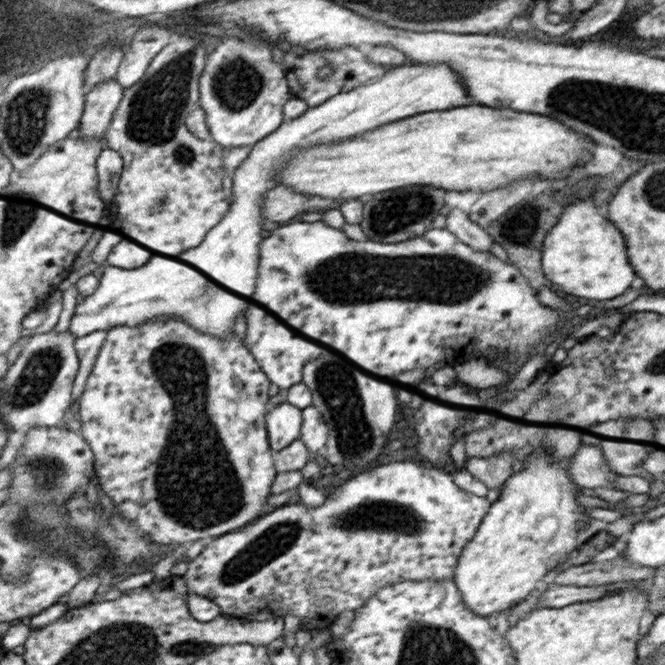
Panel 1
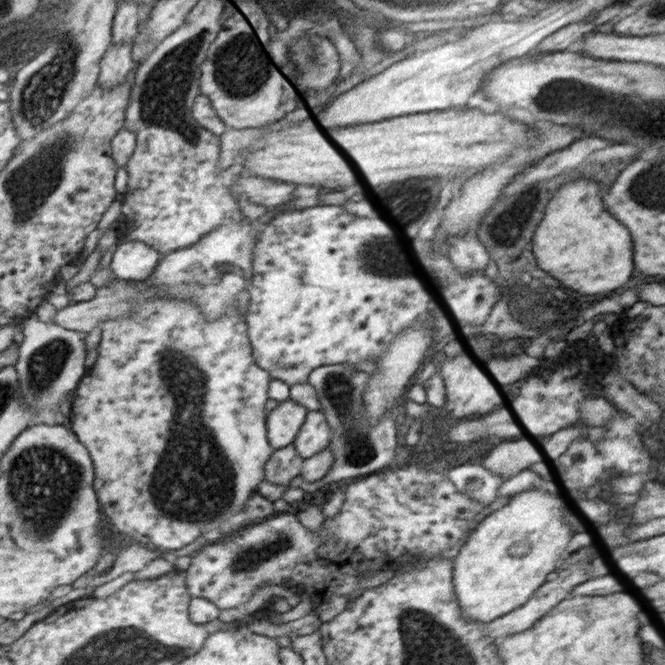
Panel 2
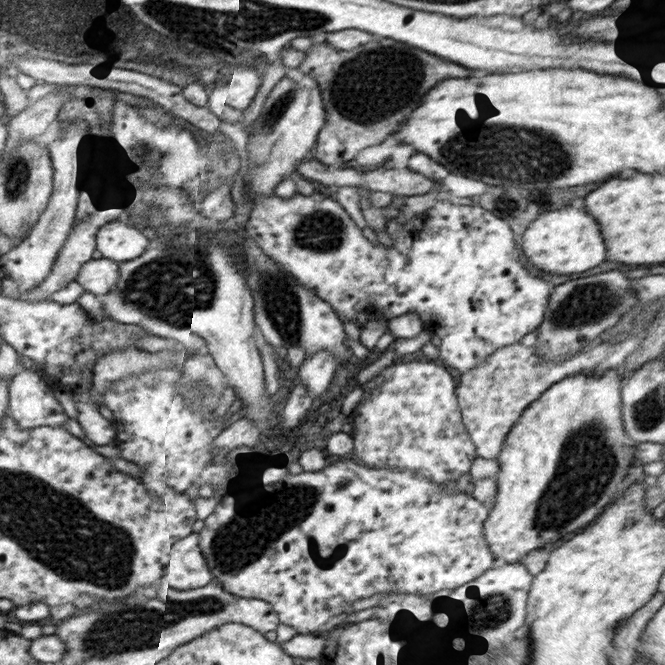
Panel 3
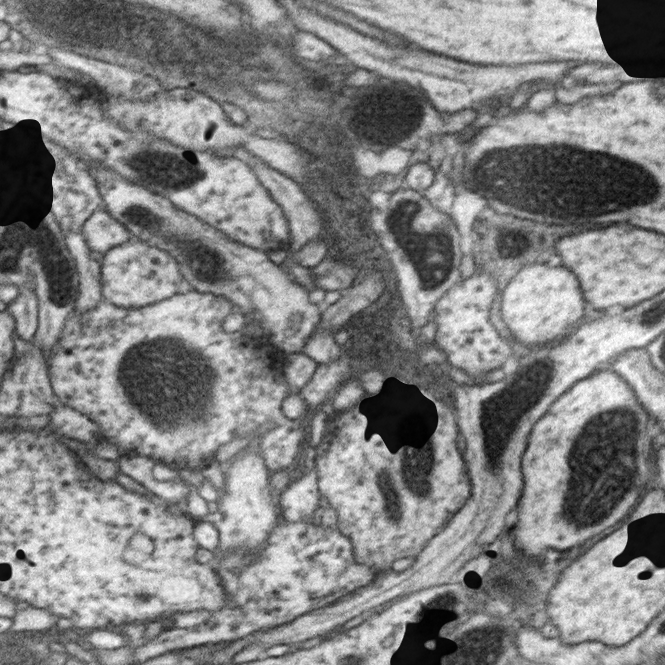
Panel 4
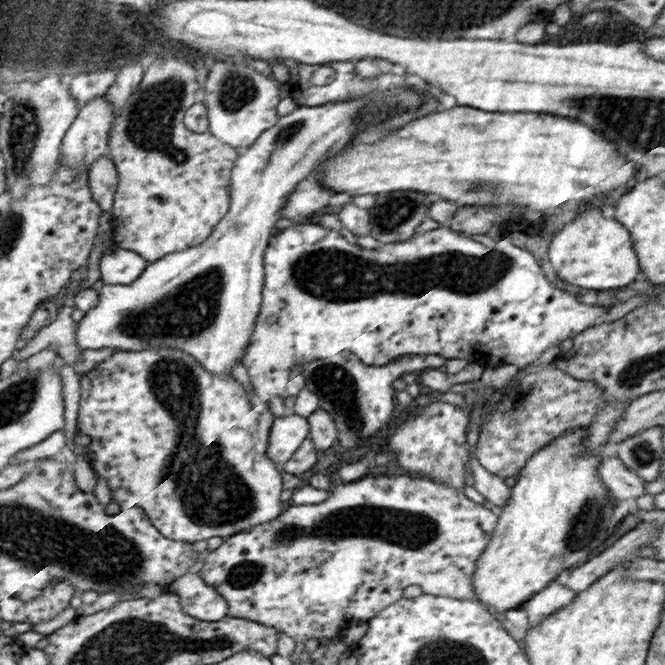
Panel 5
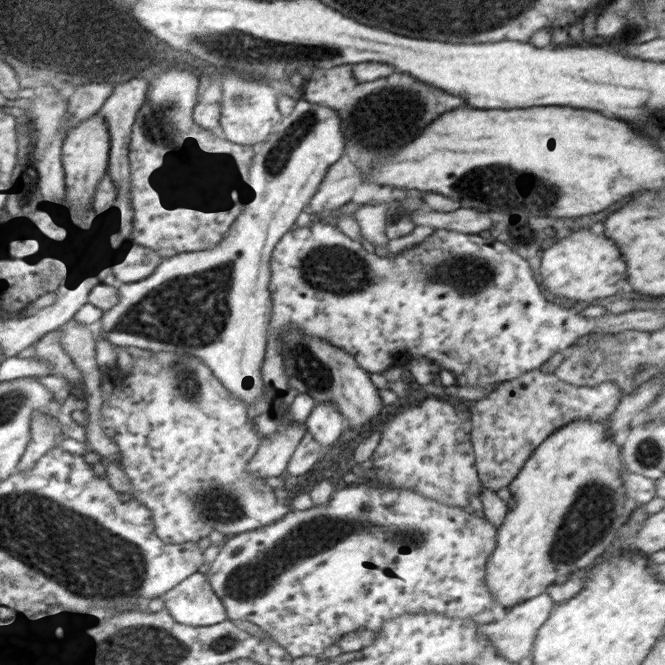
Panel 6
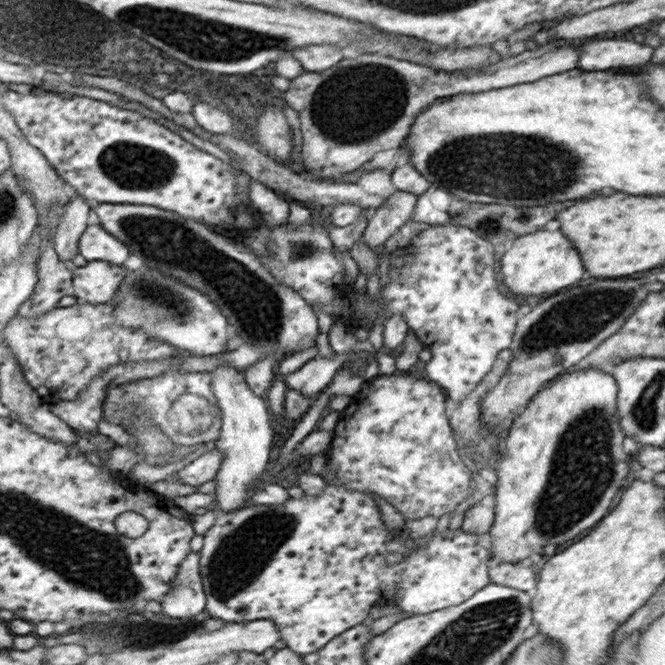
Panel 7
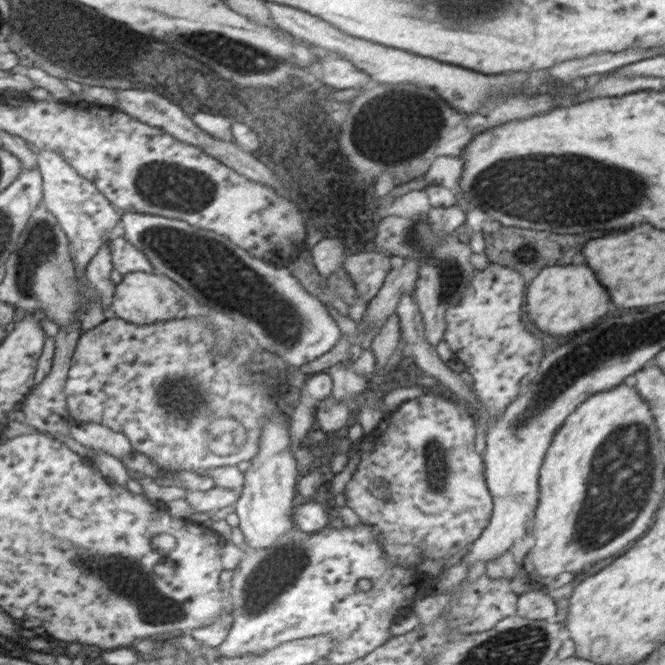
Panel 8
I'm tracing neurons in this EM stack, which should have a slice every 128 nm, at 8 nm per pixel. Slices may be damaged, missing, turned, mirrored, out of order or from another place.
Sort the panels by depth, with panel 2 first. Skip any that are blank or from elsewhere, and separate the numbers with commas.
2, 1, 5, 6, 3, 7, 8, 4

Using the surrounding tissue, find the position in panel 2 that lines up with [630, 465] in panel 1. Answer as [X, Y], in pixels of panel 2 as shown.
[615, 482]

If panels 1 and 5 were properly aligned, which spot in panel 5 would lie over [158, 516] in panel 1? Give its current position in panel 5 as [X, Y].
[163, 516]

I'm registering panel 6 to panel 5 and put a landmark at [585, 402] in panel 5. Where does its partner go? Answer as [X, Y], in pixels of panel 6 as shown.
[578, 407]

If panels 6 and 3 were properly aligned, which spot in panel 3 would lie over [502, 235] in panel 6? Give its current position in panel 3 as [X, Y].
[489, 199]

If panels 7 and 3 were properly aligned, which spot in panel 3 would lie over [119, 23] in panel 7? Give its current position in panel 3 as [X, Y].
[142, 18]

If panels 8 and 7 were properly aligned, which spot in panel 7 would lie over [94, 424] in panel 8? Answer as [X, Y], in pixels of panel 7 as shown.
[65, 408]

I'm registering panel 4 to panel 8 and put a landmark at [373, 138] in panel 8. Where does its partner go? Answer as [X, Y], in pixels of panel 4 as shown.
[359, 122]

